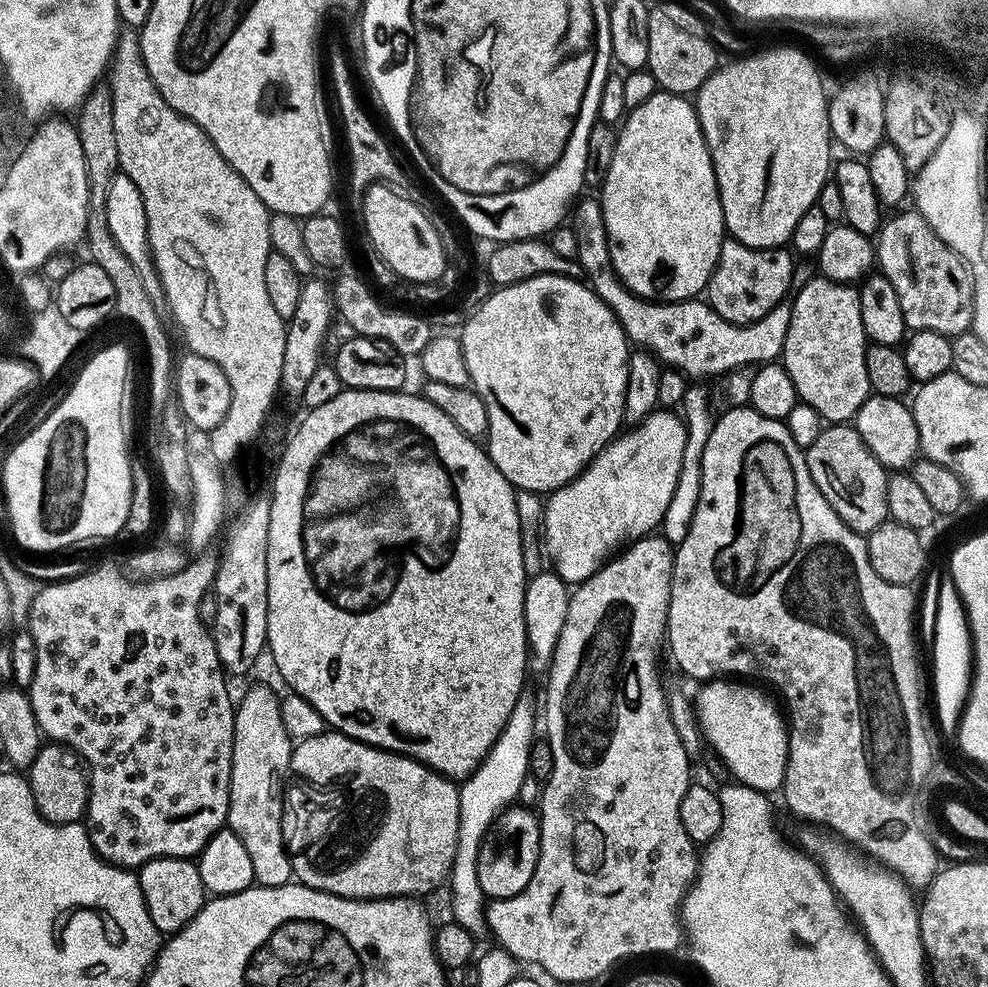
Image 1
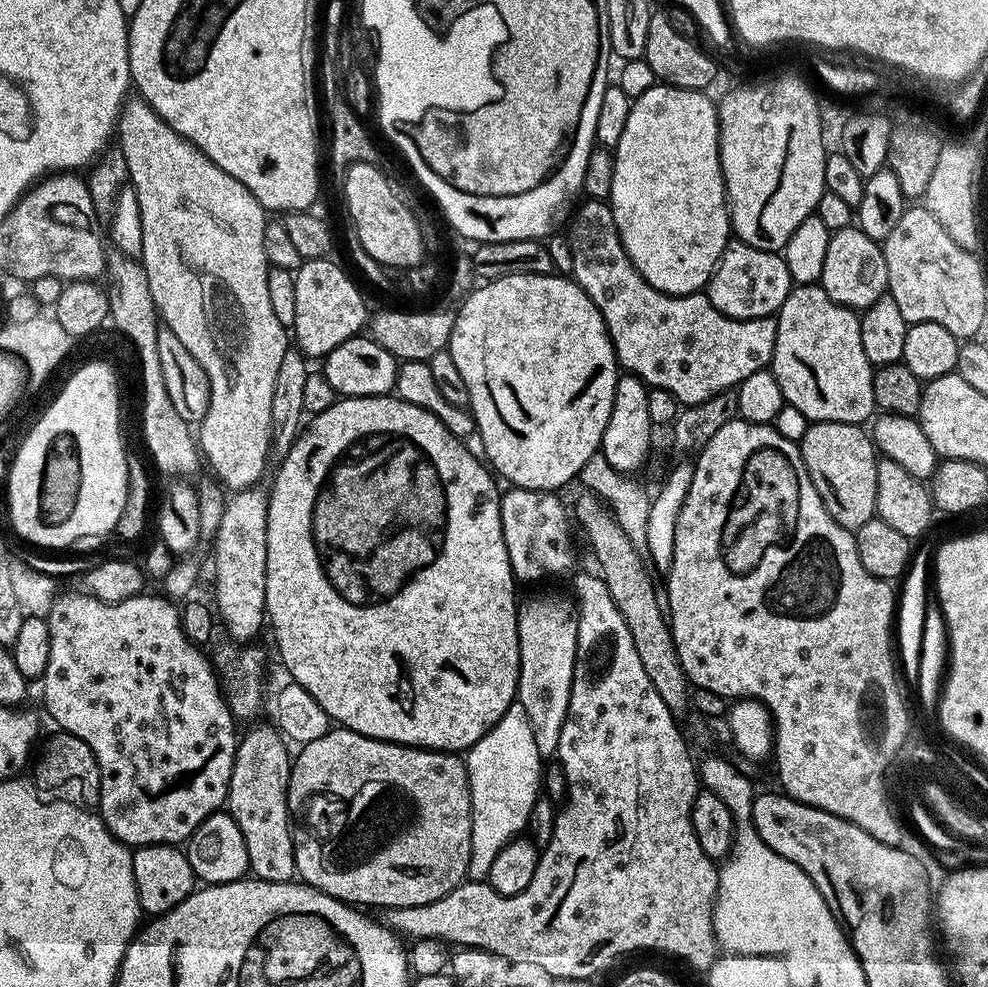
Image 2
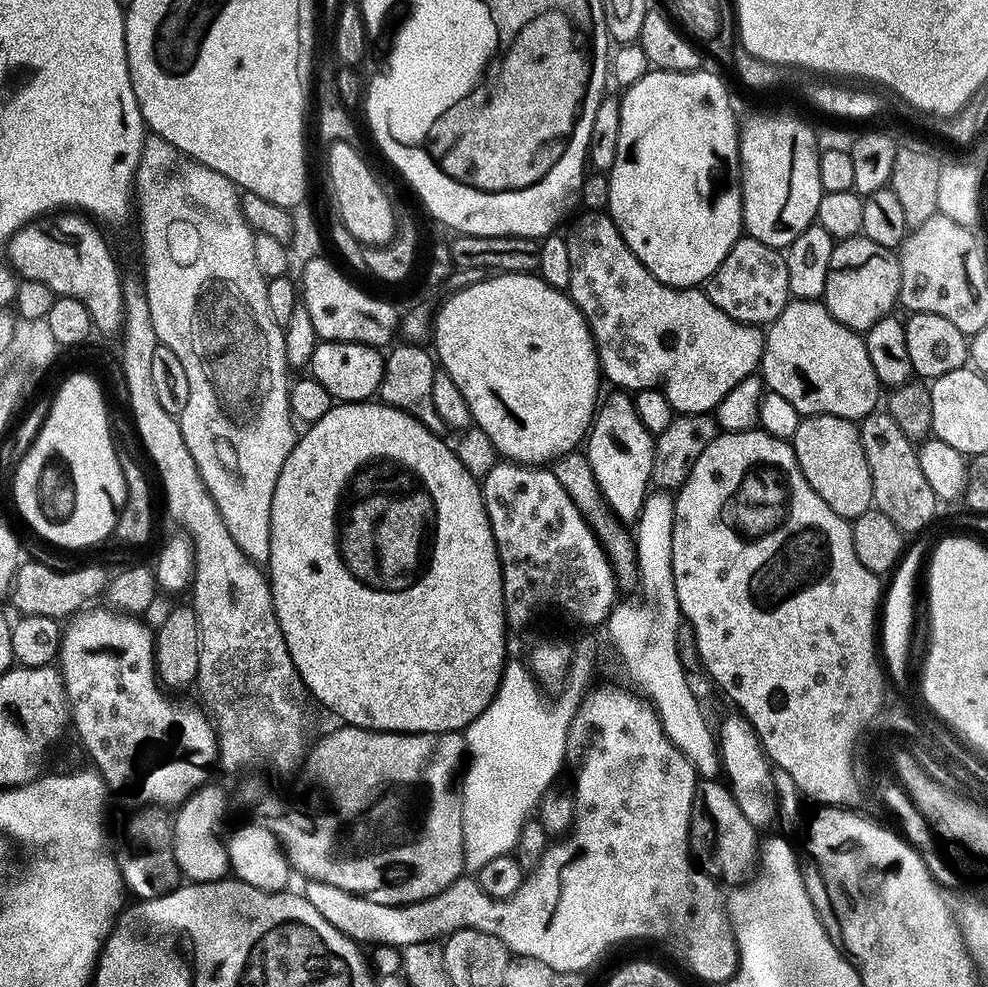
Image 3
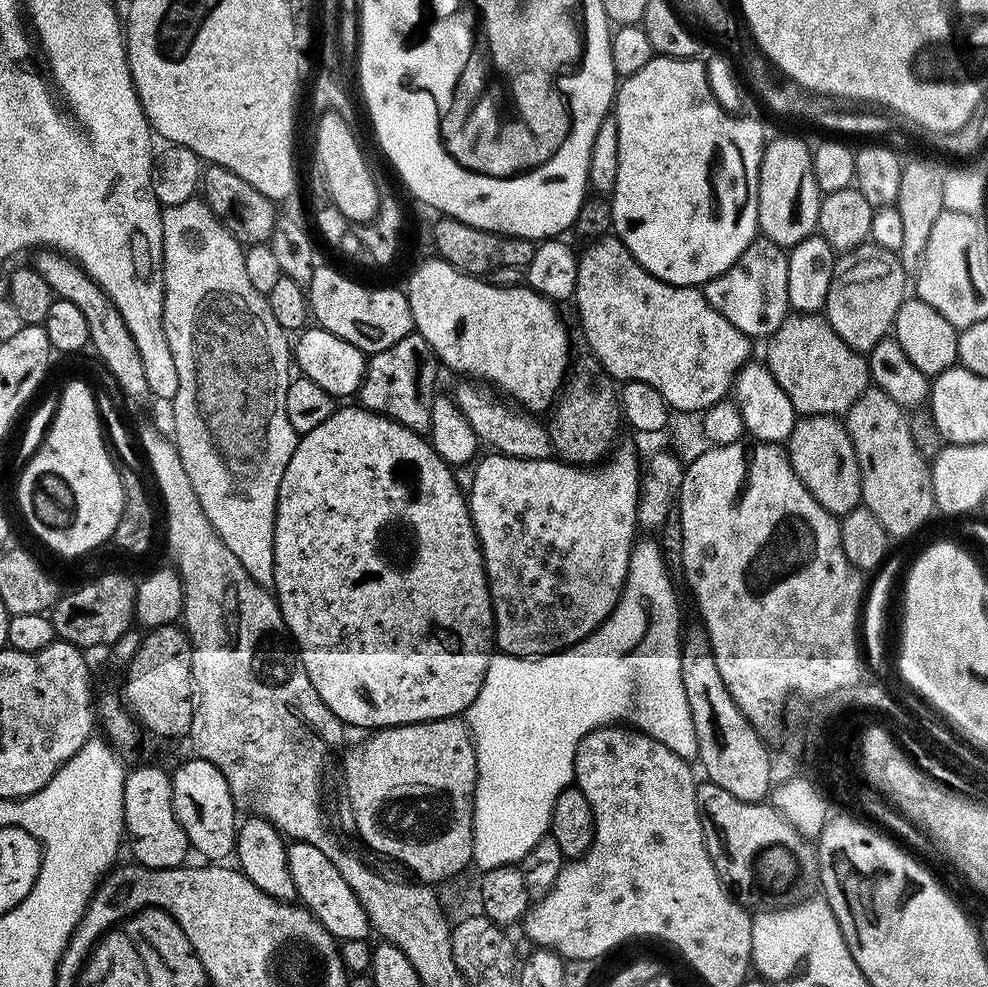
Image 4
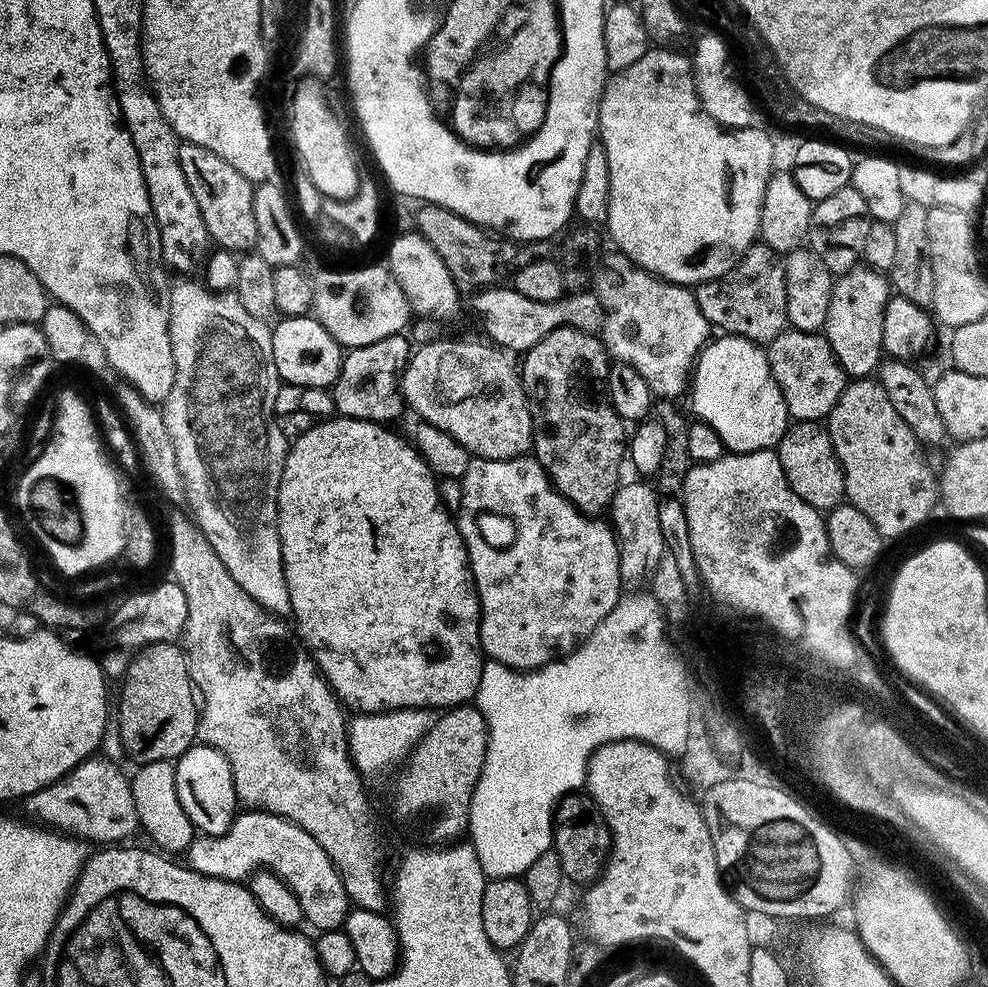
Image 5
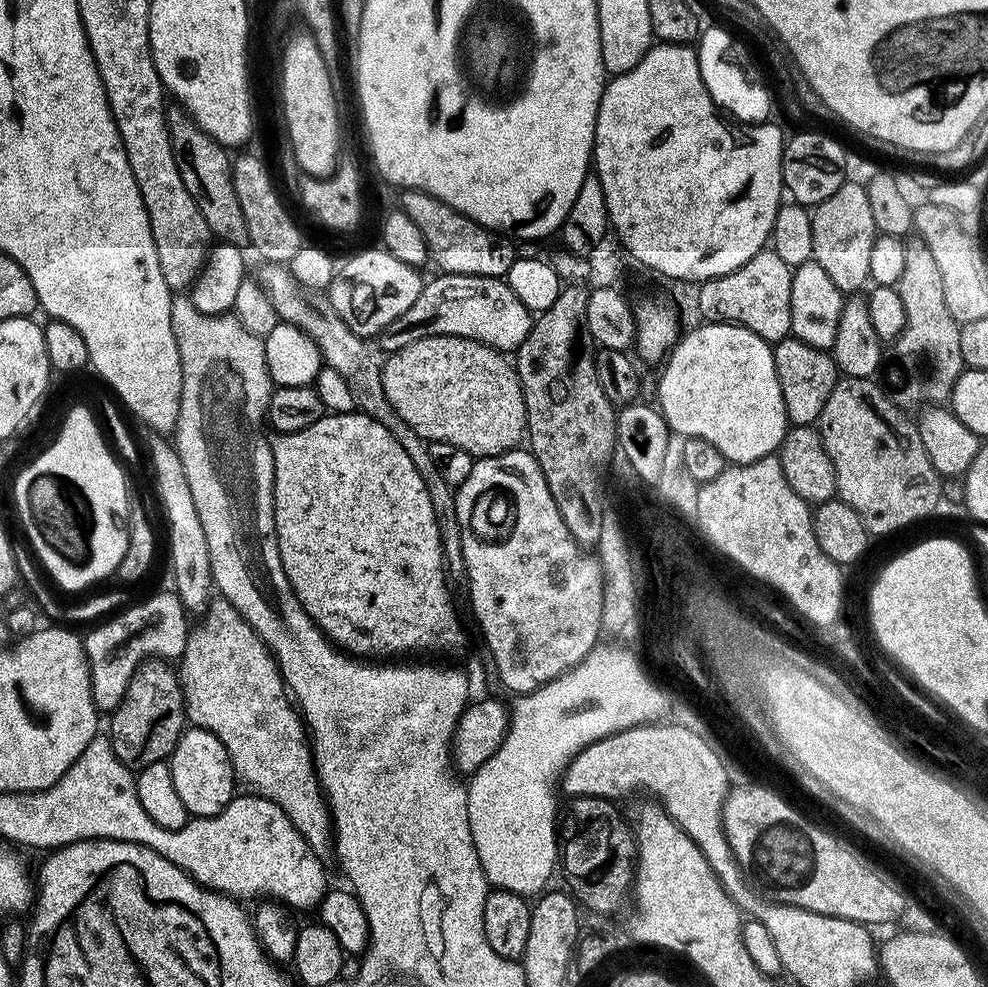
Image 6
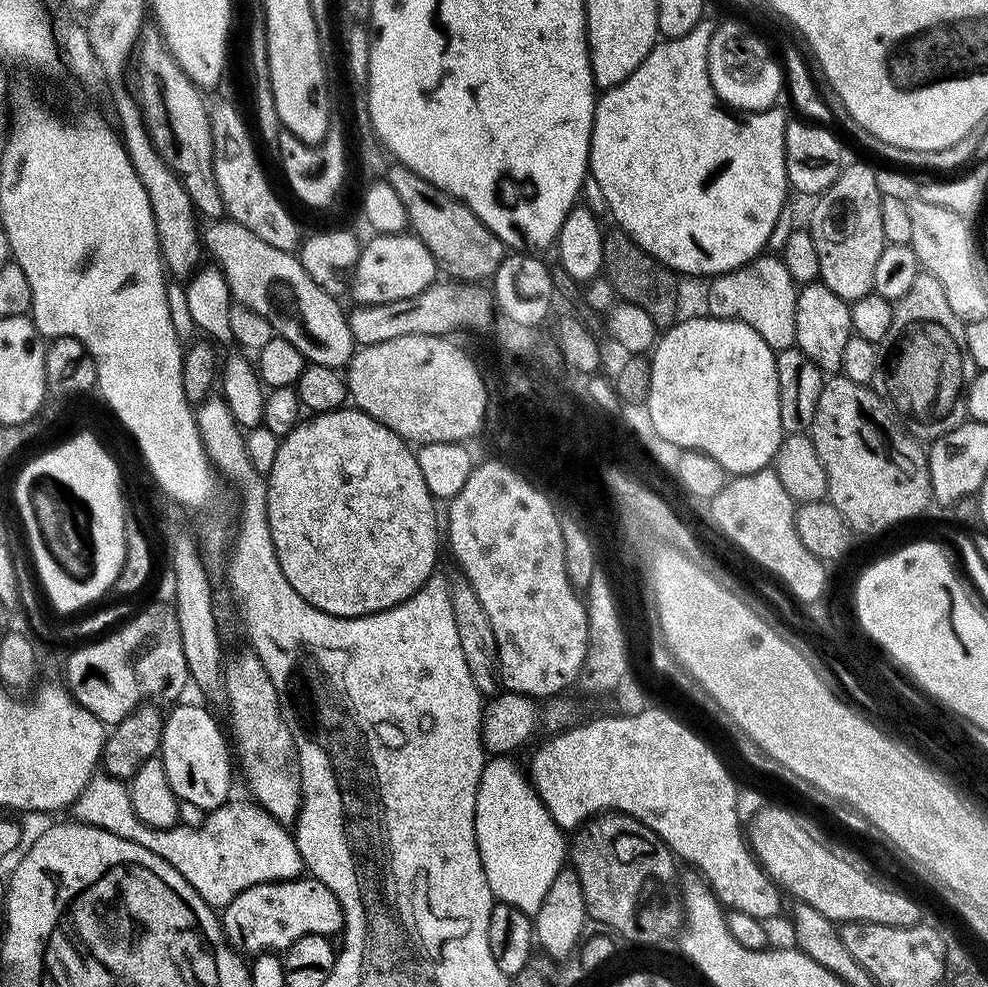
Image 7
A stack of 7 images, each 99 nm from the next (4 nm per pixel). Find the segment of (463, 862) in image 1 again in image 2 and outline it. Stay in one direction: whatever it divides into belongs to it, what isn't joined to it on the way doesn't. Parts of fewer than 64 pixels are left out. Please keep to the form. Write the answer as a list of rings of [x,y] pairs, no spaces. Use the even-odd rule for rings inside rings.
[[[519,706],[506,710],[506,714],[496,723],[483,738],[466,753],[468,765],[468,785],[472,791],[472,837],[470,838],[470,866],[467,879],[480,882],[485,879],[498,850],[511,840],[517,839],[532,816],[532,807],[536,804],[536,792],[542,788],[542,759],[531,733],[530,722]]]

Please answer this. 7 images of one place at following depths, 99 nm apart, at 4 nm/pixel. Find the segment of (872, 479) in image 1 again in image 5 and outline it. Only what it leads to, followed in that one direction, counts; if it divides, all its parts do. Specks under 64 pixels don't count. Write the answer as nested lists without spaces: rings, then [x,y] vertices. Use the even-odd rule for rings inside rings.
[[[798,420],[789,423],[784,437],[776,445],[775,454],[782,462],[786,482],[810,506],[827,510],[845,503],[844,471],[838,454],[830,440],[830,434],[823,423],[815,420]]]

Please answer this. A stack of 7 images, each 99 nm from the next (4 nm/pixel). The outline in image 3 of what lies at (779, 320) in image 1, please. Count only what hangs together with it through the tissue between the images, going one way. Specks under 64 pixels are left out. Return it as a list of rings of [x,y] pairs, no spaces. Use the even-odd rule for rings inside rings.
[[[585,211],[583,215],[578,217],[573,222],[572,229],[566,232],[566,251],[570,253],[570,282],[566,291],[586,318],[588,328],[592,332],[592,341],[596,344],[596,357],[600,363],[603,379],[607,383],[609,380],[617,389],[627,390],[632,394],[656,389],[665,396],[666,402],[670,404],[673,413],[676,414],[697,416],[700,413],[711,413],[718,406],[718,402],[722,402],[722,398],[726,398],[726,394],[730,394],[730,390],[734,390],[734,386],[738,386],[738,382],[742,382],[742,378],[753,375],[759,369],[765,333],[755,324],[743,324],[730,318],[730,314],[722,314],[722,310],[718,310],[718,306],[714,306],[714,302],[710,302],[707,291],[701,290],[699,287],[672,288],[658,278],[654,278],[654,274],[650,274],[650,270],[646,270],[646,266],[642,266],[642,262],[630,250],[630,246],[626,246],[618,226],[607,211]]]

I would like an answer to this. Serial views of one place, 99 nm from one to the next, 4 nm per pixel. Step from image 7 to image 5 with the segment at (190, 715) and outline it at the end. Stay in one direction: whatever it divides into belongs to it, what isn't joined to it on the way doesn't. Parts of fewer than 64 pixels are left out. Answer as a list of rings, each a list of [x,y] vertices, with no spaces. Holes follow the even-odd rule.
[[[196,742],[181,754],[175,765],[178,802],[182,802],[182,810],[186,810],[186,818],[190,818],[193,829],[206,836],[221,836],[238,815],[230,762],[210,745]]]

